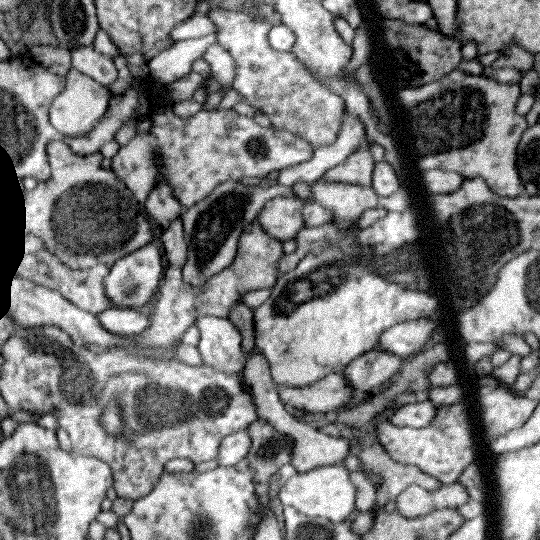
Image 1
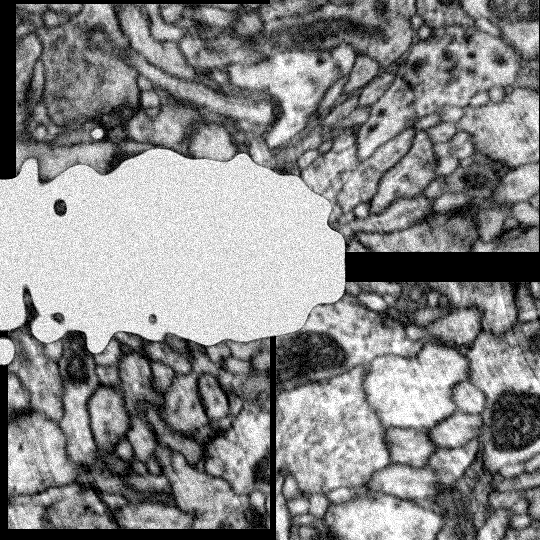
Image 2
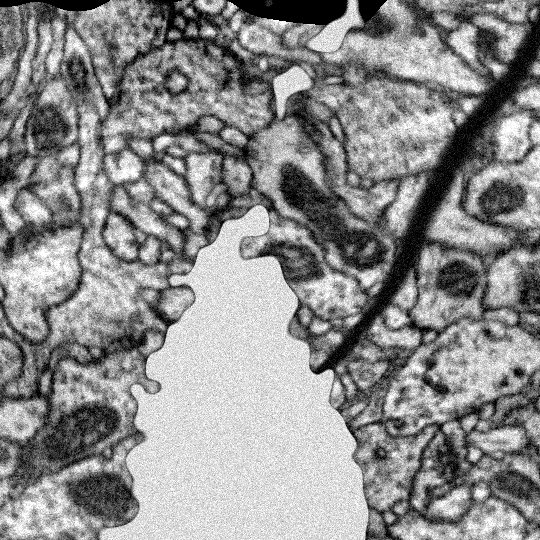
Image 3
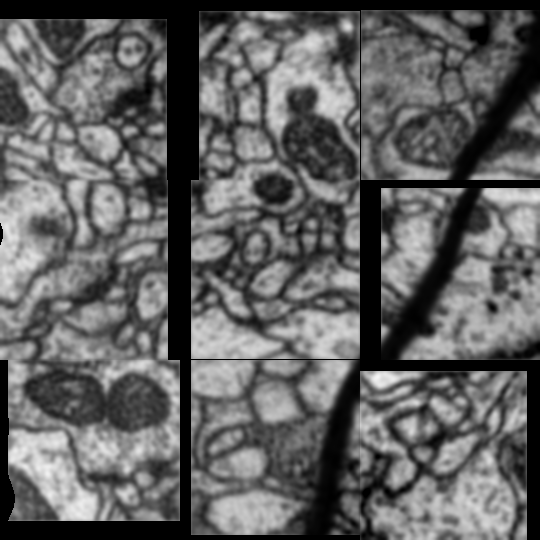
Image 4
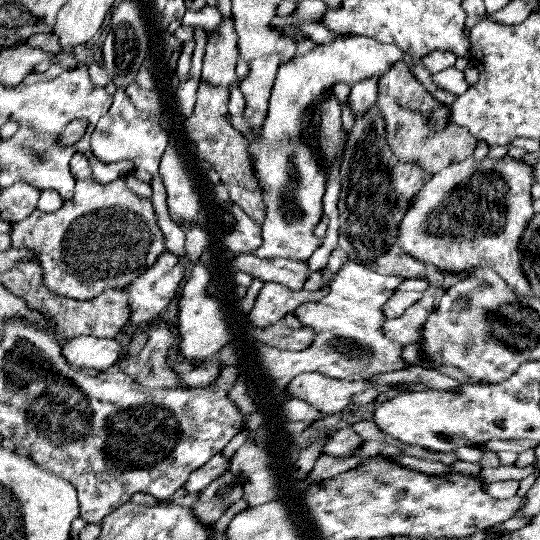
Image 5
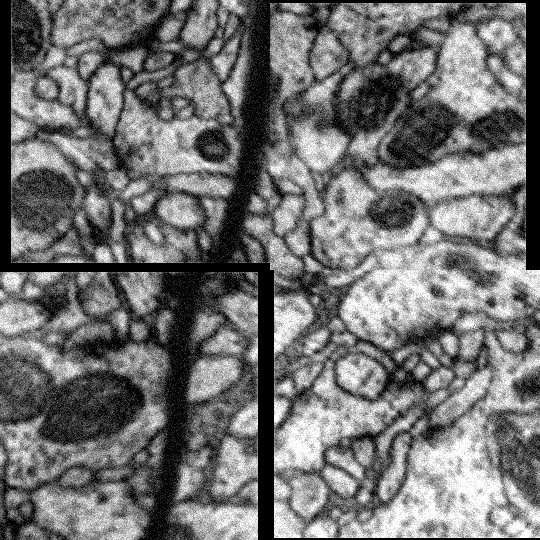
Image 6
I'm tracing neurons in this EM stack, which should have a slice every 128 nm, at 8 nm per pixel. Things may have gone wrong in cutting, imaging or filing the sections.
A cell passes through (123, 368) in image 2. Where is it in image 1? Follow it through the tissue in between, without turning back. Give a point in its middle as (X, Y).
(280, 87)

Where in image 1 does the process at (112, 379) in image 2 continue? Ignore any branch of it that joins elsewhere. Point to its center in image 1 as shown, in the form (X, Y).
(195, 153)

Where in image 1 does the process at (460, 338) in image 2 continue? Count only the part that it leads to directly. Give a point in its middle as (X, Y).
(350, 201)

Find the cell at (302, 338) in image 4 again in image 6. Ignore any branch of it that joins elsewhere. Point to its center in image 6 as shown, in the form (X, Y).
(282, 315)

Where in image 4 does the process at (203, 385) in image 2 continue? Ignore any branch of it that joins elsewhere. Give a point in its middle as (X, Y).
(251, 103)

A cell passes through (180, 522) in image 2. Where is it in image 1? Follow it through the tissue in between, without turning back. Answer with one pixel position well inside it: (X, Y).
(283, 217)

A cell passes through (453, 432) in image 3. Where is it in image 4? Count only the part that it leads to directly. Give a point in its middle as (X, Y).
(451, 418)

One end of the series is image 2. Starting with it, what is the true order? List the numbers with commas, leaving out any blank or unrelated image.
2, 3, 4, 6, 5, 1

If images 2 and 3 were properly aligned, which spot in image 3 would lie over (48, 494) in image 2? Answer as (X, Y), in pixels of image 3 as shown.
(69, 299)

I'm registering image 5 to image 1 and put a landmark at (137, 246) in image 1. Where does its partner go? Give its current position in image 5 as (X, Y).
(150, 273)

